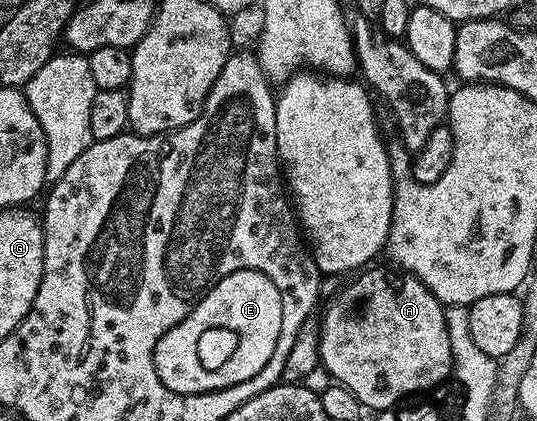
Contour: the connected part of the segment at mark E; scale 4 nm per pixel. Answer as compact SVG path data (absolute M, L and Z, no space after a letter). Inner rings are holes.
M236 273L222 281L204 303L196 305L184 319L178 319L162 333L154 351L154 367L162 383L174 391L174 397L226 397L236 389L260 389L260 375L268 375L268 367L276 361L280 349L280 345L276 345L276 335L286 317L282 315L280 297L270 283L272 279L270 273ZM208 325L232 327L240 341L240 349L232 361L212 375L204 373L202 367L194 367L194 345Z

